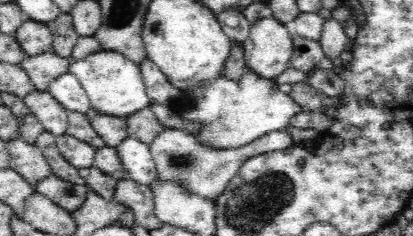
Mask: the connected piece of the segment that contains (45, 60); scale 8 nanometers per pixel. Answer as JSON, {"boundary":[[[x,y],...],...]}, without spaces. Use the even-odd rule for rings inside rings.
{"boundary":[[[52,51],[41,52],[41,55],[26,56],[20,66],[27,72],[35,90],[48,91],[50,83],[57,76],[68,72],[73,59],[65,59]]]}

